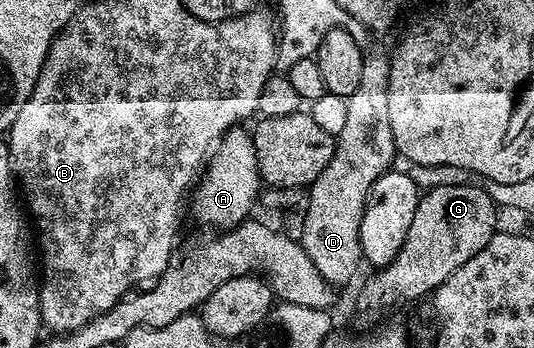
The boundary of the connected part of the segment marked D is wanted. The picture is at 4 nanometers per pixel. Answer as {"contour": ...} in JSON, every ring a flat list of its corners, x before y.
{"contour":[[367,52,364,56,364,71,360,75,360,84,352,95,346,98,348,116,344,127,334,143,334,154,330,165,316,178,308,190,308,209,301,214,302,234,300,240,304,251,308,251,308,259,312,259,316,271,324,275,329,285,341,287,346,285,354,277,358,264,363,264,362,244,360,243,360,223,364,219,364,211,368,203,368,195,380,179,380,175,391,172,390,165,396,158,394,140,392,139,392,127,388,123,388,79,390,78,390,57,382,53]]}

